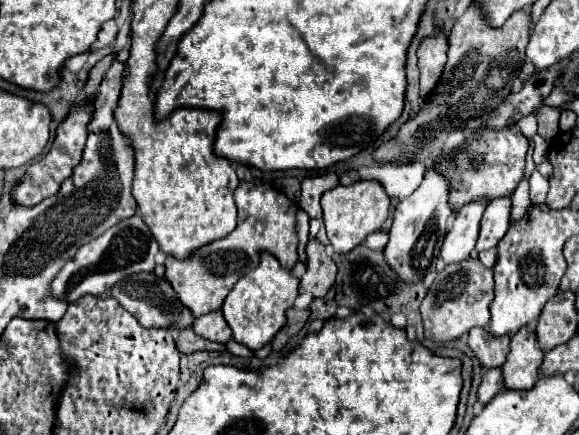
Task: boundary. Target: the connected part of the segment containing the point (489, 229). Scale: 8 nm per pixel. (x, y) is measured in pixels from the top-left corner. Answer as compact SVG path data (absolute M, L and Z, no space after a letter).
M498 198L490 200L490 204L484 210L484 216L480 220L480 234L476 242L476 250L488 250L494 248L502 236L508 232L510 226L510 198Z

